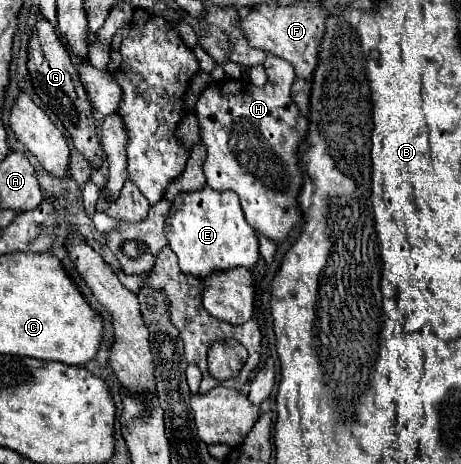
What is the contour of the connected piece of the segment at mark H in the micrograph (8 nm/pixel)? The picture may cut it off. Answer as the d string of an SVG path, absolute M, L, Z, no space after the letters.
M267 56L263 64L268 82L262 88L256 88L244 80L224 78L212 82L196 102L196 116L200 126L200 140L206 150L204 174L208 186L214 190L234 190L240 196L240 204L248 224L268 236L274 242L282 242L292 226L300 222L300 210L296 198L302 184L302 170L298 166L298 146L302 144L308 128L308 120L300 114L296 104L290 98L290 86L294 82L294 68L286 60L277 56Z

